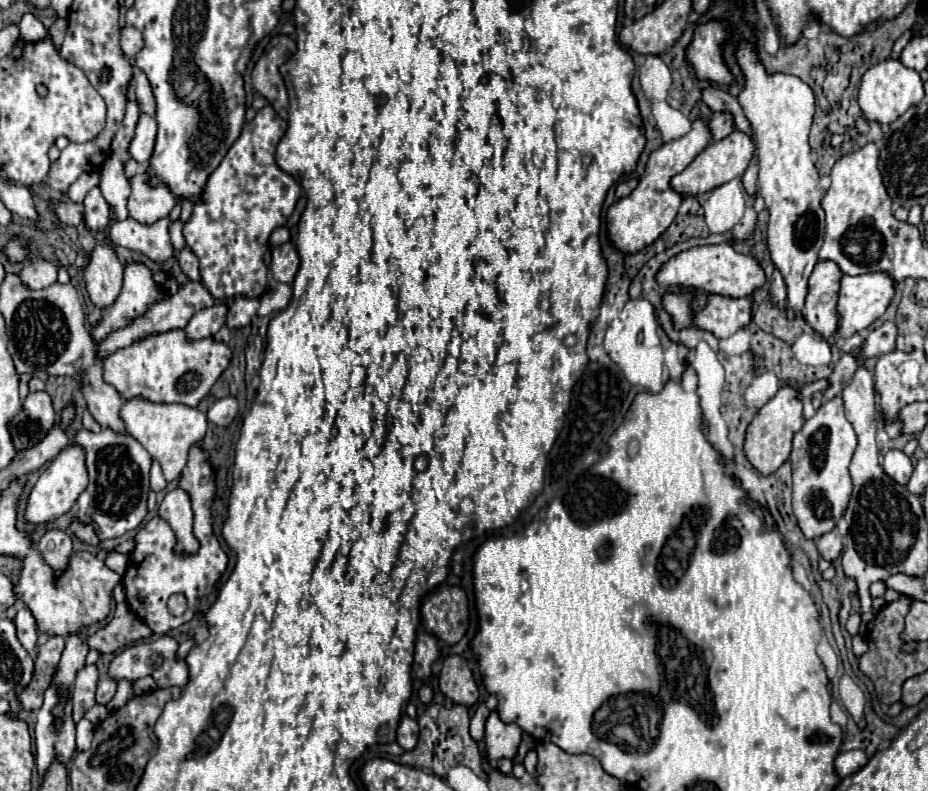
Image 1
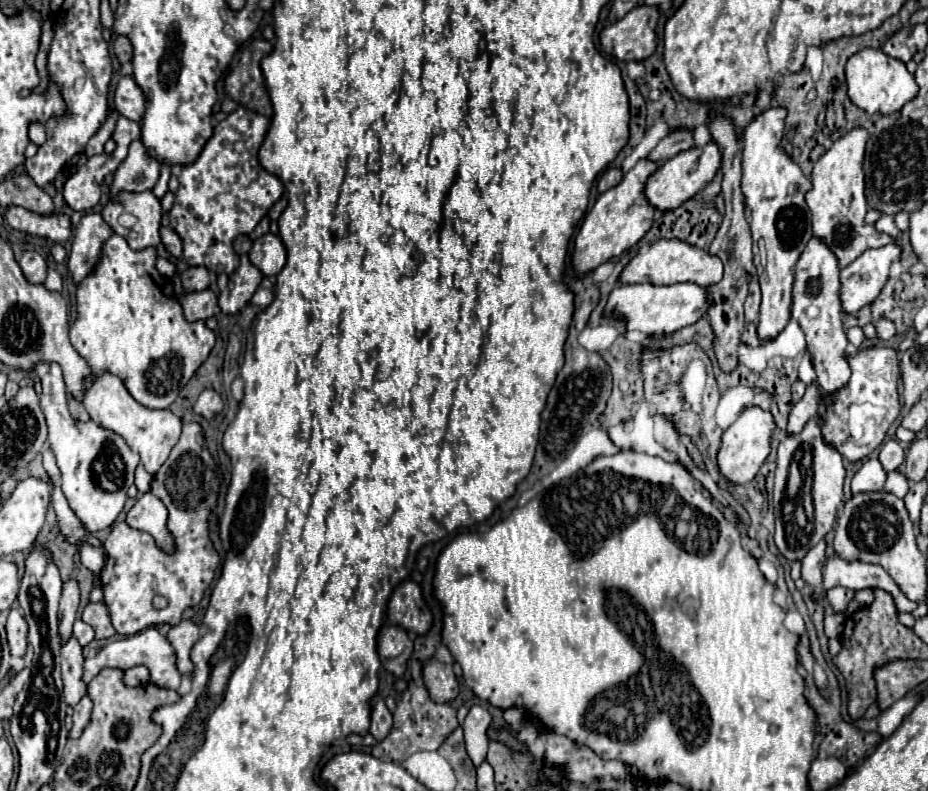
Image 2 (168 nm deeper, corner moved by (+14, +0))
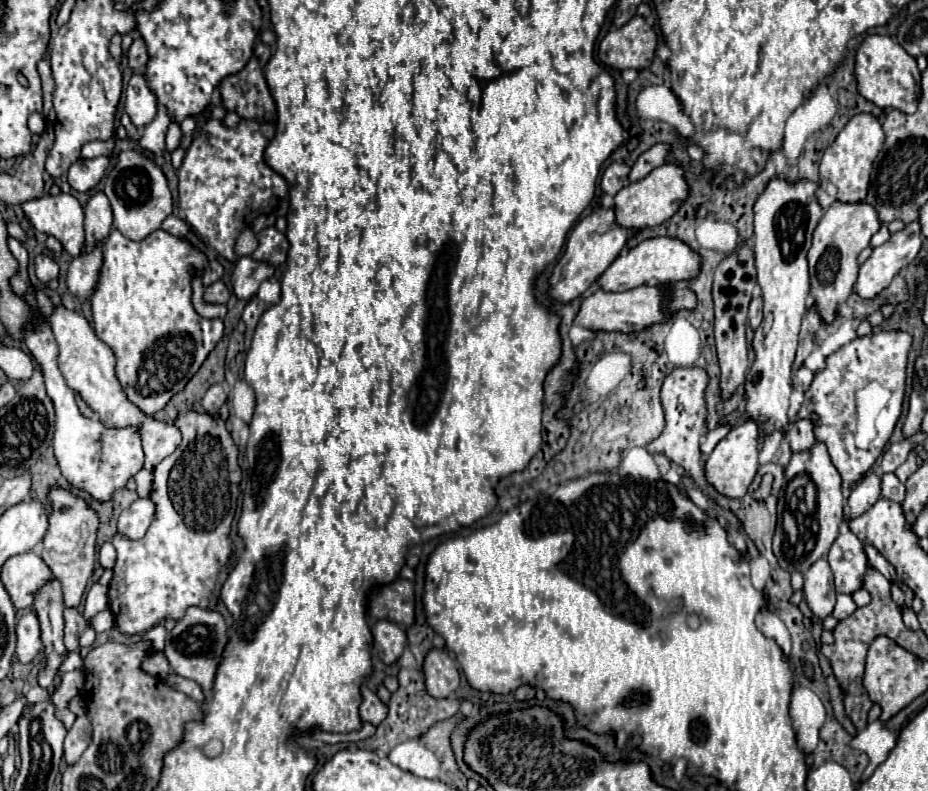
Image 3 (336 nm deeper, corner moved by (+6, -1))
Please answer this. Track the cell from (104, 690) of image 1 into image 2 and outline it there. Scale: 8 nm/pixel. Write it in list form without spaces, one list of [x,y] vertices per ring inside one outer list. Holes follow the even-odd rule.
[[[85,695],[85,697],[73,707],[73,709],[75,709],[75,713],[73,713],[73,729],[69,731],[69,737],[71,737],[71,739],[79,737],[81,731],[85,729],[87,721],[89,721],[89,715],[91,715],[91,707],[93,707],[93,701],[91,701],[89,695]]]

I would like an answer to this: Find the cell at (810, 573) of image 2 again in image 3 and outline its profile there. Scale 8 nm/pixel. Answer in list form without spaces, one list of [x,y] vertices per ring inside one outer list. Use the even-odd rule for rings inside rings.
[[[817,560],[805,574],[803,594],[809,610],[817,618],[825,618],[833,612],[835,606],[835,588],[833,588],[833,574],[829,572],[827,560]]]

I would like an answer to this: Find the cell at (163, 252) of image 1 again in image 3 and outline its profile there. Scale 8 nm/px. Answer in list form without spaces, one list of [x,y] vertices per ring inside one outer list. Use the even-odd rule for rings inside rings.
[[[125,150],[119,154],[117,164],[109,170],[105,178],[105,188],[111,208],[115,210],[113,226],[129,240],[143,240],[171,214],[173,200],[167,178],[153,156],[139,150]]]

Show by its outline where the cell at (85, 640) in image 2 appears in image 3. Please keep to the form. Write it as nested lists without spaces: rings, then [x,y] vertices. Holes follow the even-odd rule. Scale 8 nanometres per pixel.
[[[109,610],[99,612],[99,614],[91,620],[91,626],[95,628],[95,632],[105,632],[105,630],[113,628],[113,624],[115,624],[115,618],[113,618],[113,614],[111,614]]]

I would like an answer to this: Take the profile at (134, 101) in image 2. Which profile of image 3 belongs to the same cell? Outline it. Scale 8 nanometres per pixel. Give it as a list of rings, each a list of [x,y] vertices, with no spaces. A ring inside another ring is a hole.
[[[133,74],[127,90],[125,90],[125,112],[129,114],[131,122],[141,130],[143,126],[151,124],[157,114],[157,96],[147,84],[143,74]]]

